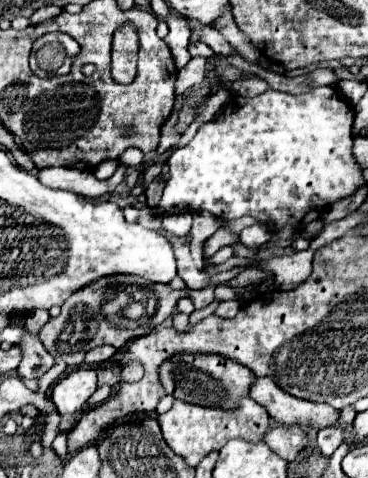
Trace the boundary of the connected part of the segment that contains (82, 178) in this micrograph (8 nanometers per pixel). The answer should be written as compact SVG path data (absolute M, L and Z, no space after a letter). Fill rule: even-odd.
M118 164L118 170L114 176L106 182L98 180L92 172L82 172L76 168L64 168L64 166L48 166L38 172L38 180L50 188L60 188L60 190L72 190L78 192L86 198L100 198L108 192L112 192L126 176L126 164Z

